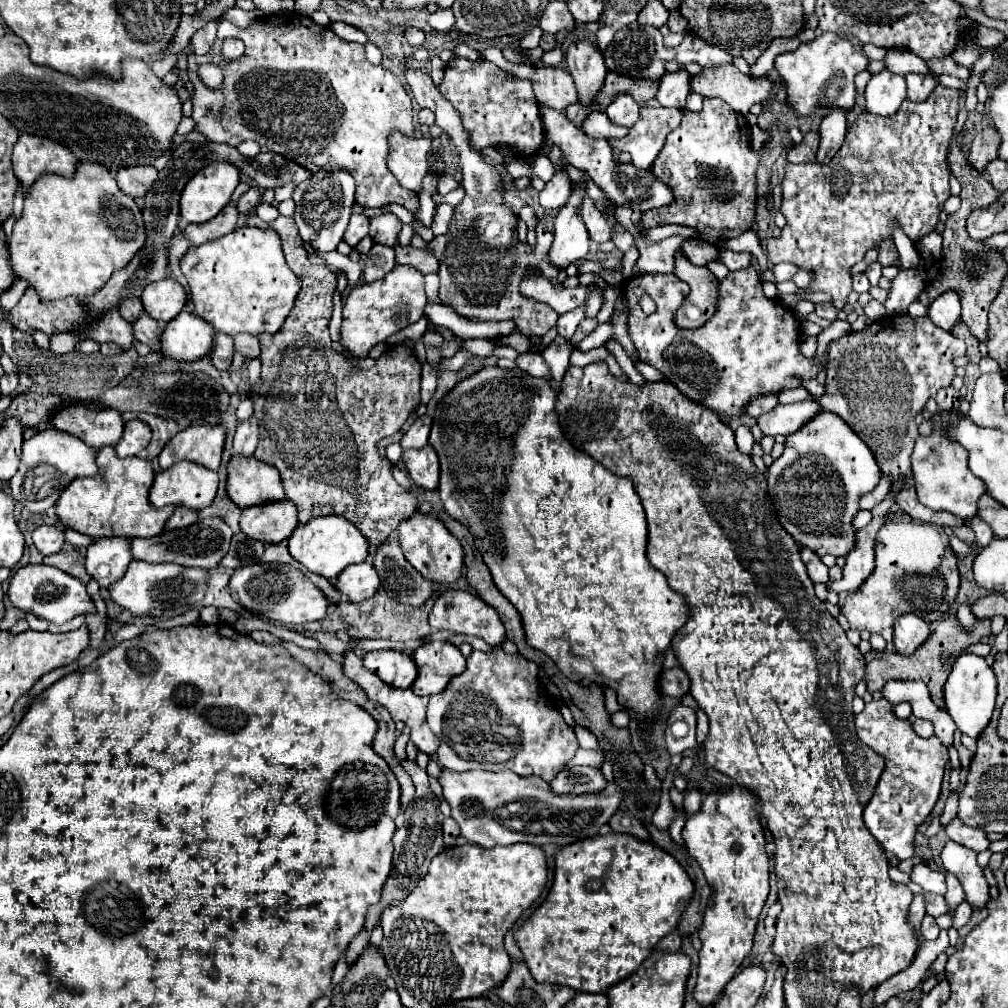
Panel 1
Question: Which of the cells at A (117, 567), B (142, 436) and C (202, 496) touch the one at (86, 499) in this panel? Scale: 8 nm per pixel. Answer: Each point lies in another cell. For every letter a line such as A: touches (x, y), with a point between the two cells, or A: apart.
A: touches (113, 536)
B: touches (122, 457)
C: touches (150, 502)

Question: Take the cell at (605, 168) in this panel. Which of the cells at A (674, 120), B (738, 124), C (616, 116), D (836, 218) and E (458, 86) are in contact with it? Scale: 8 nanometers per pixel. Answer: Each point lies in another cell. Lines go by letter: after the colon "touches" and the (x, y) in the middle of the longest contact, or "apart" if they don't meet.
A: touches (638, 168)
B: touches (666, 185)
C: apart
D: apart
E: touches (541, 122)

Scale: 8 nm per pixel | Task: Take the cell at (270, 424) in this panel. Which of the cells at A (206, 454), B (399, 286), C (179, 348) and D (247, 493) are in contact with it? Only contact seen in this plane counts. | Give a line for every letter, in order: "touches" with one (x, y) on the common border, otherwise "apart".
A: apart
B: touches (349, 362)
C: apart
D: touches (276, 469)

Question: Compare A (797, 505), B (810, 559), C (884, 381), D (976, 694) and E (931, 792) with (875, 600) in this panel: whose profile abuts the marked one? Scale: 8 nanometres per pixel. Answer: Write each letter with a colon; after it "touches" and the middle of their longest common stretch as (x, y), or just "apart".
A: apart
B: apart
C: touches (918, 519)
D: apart
E: apart

